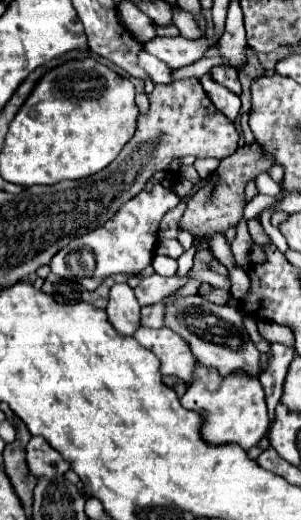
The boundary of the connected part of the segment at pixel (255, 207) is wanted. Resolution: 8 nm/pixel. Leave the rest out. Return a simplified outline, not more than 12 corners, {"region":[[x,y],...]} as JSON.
{"region":[[258,194],[245,206],[244,219],[248,221],[264,209],[273,206],[277,198]]}

